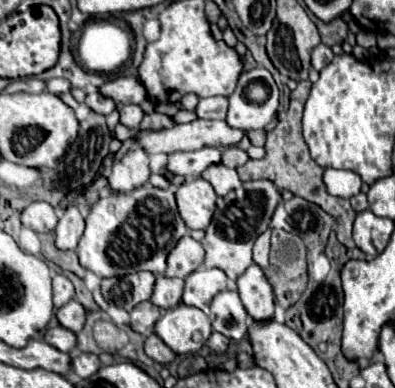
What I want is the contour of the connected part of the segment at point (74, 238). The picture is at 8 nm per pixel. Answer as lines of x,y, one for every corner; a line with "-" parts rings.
69,206
55,228
55,246
59,250
75,250
83,234
83,216
77,206

